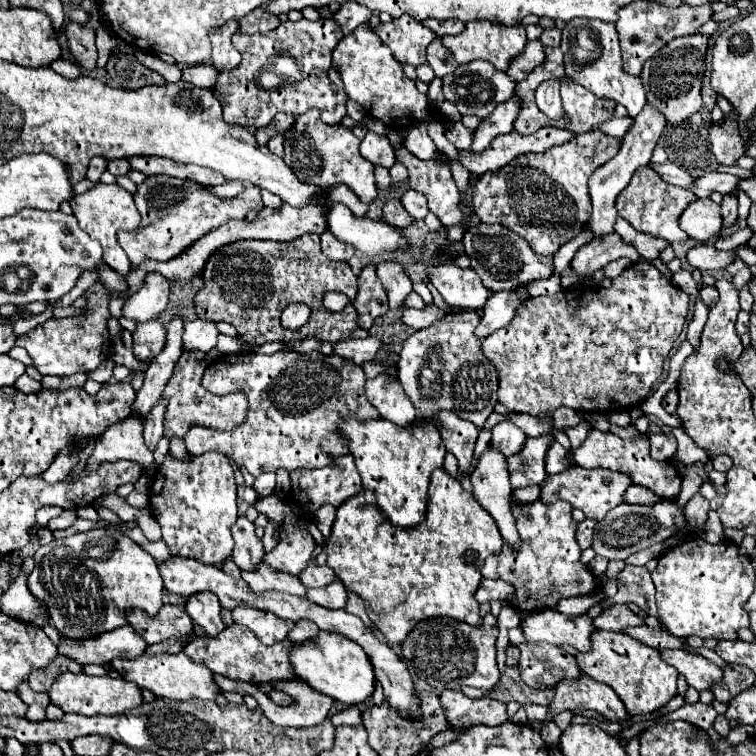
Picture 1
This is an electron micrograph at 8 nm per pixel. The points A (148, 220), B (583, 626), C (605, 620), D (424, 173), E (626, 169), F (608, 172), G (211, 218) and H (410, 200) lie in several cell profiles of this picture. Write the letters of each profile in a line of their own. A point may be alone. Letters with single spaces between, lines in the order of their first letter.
A G
B
C
D
E F
H

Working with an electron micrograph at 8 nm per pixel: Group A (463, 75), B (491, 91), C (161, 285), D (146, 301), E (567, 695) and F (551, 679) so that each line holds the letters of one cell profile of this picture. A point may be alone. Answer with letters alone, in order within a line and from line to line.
A B
C D
E
F

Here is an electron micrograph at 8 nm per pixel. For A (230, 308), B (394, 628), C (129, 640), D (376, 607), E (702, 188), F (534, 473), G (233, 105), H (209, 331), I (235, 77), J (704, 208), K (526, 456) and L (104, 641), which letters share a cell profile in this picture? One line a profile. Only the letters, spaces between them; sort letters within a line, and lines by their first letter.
A
B D
C L
E
F K
G I
H
J

